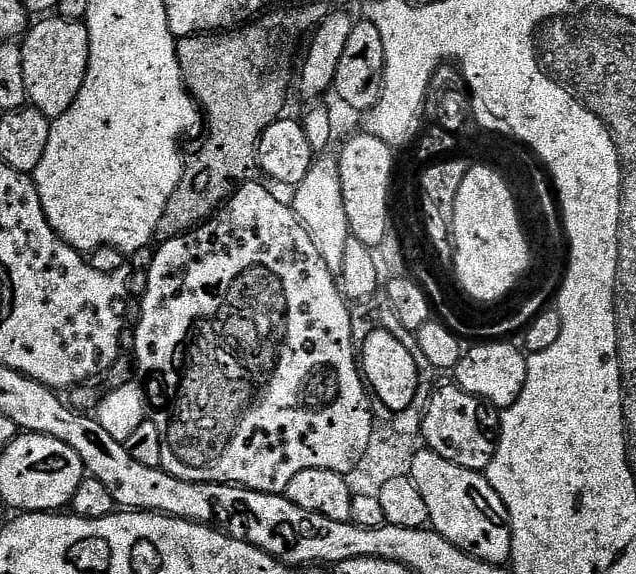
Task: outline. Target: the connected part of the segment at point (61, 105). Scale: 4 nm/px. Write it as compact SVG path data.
M61 16L43 18L46 18L43 22L38 22L35 26L33 23L21 39L24 56L24 88L29 105L40 111L44 117L53 120L68 112L68 108L72 108L84 84L90 41L85 21L69 22Z

